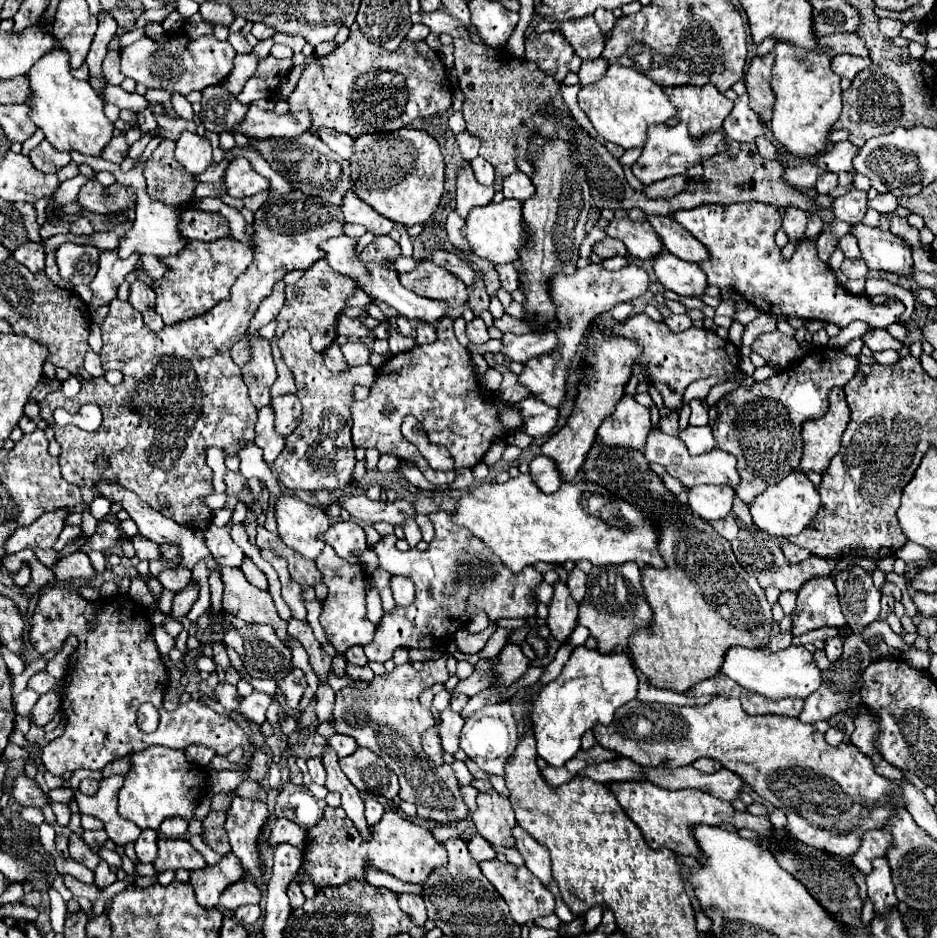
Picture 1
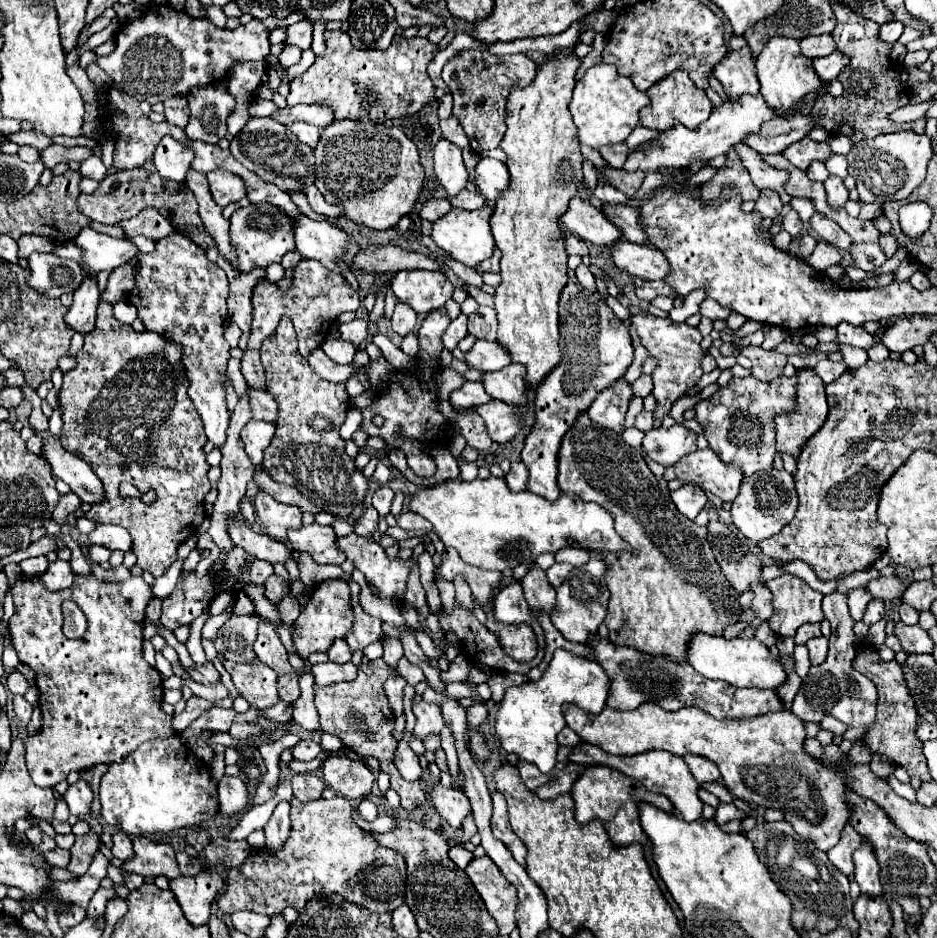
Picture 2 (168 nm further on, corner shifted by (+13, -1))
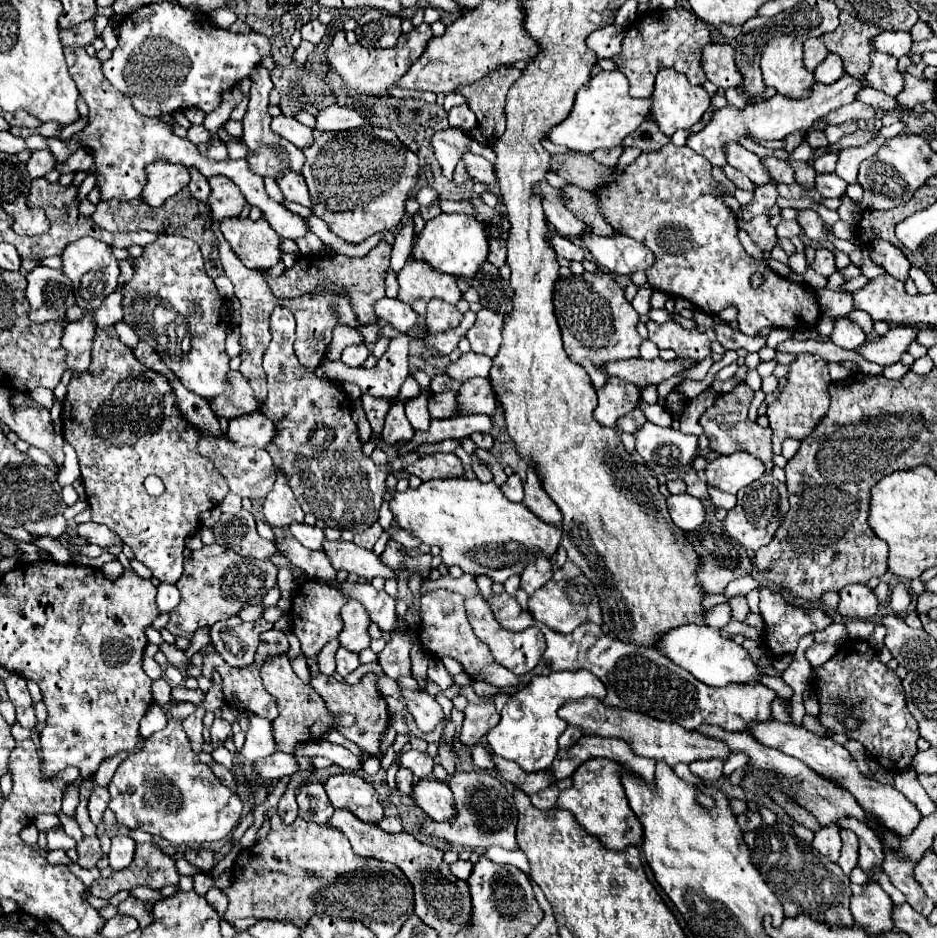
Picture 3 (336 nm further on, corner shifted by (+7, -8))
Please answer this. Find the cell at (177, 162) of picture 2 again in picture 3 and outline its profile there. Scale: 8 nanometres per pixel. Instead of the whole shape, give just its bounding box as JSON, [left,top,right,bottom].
[141,163,189,207]

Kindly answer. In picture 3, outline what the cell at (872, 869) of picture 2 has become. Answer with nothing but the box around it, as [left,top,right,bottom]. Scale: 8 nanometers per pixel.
[835,817,883,873]

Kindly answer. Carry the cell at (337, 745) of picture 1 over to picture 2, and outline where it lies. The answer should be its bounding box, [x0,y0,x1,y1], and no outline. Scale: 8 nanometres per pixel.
[293,740,323,760]

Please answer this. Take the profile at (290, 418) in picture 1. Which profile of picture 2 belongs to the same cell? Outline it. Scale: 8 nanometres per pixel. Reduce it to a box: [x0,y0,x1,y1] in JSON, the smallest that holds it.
[251,390,279,422]

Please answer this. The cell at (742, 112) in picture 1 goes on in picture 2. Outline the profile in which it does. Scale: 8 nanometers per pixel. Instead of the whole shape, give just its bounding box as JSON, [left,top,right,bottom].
[743,116,811,154]

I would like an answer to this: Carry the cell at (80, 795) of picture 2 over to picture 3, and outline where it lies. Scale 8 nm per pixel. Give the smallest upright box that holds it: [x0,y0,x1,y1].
[89,787,111,823]

